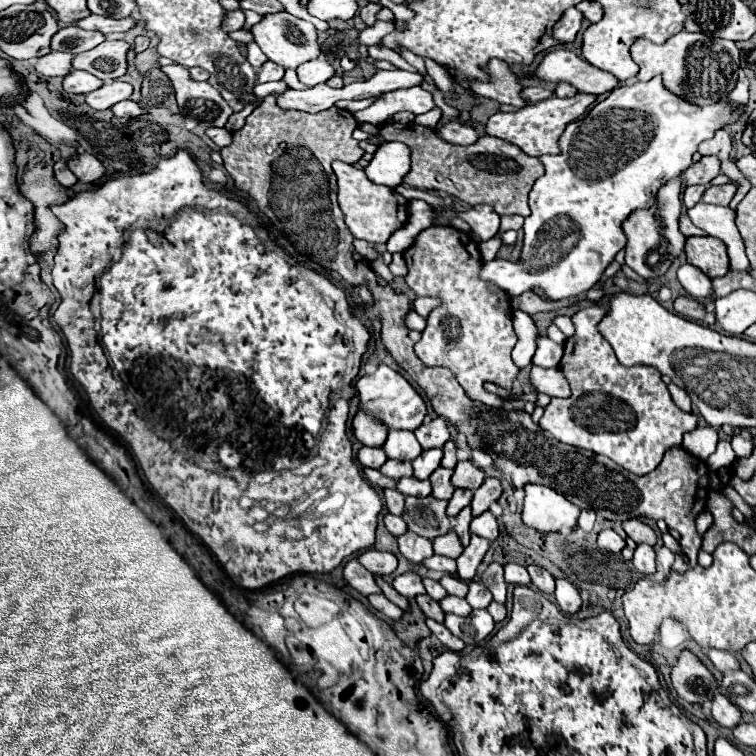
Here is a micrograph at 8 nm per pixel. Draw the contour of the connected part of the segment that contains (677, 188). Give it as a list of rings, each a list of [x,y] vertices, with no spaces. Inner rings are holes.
[[[674,178],[658,190],[656,204],[644,210],[636,210],[628,216],[628,220],[622,224],[628,244],[626,244],[626,264],[642,278],[656,278],[664,276],[670,264],[682,254],[686,236],[682,236],[678,218],[682,214],[682,178]]]

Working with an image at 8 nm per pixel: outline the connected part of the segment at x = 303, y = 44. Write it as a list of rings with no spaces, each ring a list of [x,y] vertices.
[[[278,12],[278,14],[264,16],[264,20],[260,24],[252,26],[252,32],[254,32],[254,38],[256,38],[258,46],[268,56],[268,60],[276,62],[284,70],[288,70],[288,68],[296,70],[302,62],[314,60],[322,54],[322,48],[318,44],[318,32],[316,32],[314,24],[298,20],[288,12]]]

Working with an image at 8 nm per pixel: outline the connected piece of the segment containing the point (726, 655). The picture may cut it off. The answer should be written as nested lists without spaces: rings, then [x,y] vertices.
[[[712,648],[708,654],[710,654],[710,660],[714,662],[714,666],[716,666],[720,672],[732,672],[732,670],[738,670],[738,668],[740,668],[740,660],[738,660],[734,654],[730,654],[730,652]]]

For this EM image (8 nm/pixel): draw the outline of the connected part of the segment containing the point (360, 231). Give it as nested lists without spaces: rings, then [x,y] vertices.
[[[338,160],[332,164],[332,168],[338,178],[338,202],[346,216],[346,226],[350,228],[354,238],[362,238],[372,244],[386,244],[392,232],[402,228],[408,218],[408,200],[402,198],[394,188],[380,186],[368,180],[366,172],[354,168],[352,164]]]

